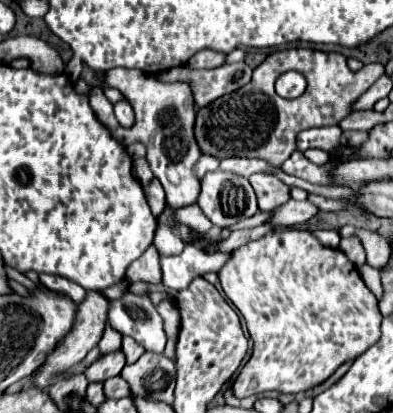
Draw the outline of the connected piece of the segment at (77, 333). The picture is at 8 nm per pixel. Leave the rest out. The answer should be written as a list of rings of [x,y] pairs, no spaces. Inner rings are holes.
[[[87,293],[85,295],[85,301],[77,307],[77,317],[75,317],[73,329],[65,335],[65,341],[61,341],[61,345],[57,345],[57,349],[53,349],[53,353],[49,355],[49,361],[45,361],[45,365],[41,365],[41,369],[37,369],[37,373],[33,373],[35,387],[47,389],[51,379],[59,377],[61,373],[65,373],[67,369],[77,365],[77,361],[83,361],[87,357],[87,353],[97,347],[97,343],[105,331],[107,309],[109,309],[109,301],[101,293]]]

